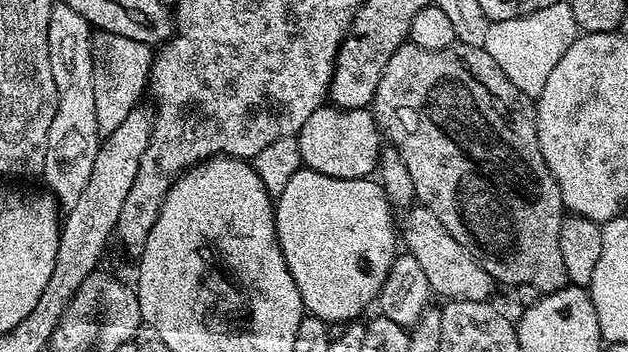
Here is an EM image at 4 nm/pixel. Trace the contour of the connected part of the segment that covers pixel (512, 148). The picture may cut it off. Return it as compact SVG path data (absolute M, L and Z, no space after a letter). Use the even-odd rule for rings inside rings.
M406 42L386 62L386 70L382 70L382 79L378 82L378 90L374 94L370 105L371 111L375 115L376 125L382 133L383 139L391 147L402 154L402 162L406 162L410 170L410 178L414 182L416 200L421 205L438 217L438 222L466 246L469 254L476 259L492 275L493 281L497 285L508 284L515 286L525 284L526 286L538 286L542 294L557 292L559 288L569 287L568 275L566 274L566 262L562 262L562 250L558 243L558 234L562 231L562 222L566 215L566 209L562 202L562 190L558 190L558 182L546 166L546 158L542 158L542 146L538 146L538 126L536 125L536 105L533 97L522 94L506 74L502 74L498 62L490 58L490 54L485 48L475 48L469 44L459 42L451 44L446 50L422 50L422 46L414 46Z

